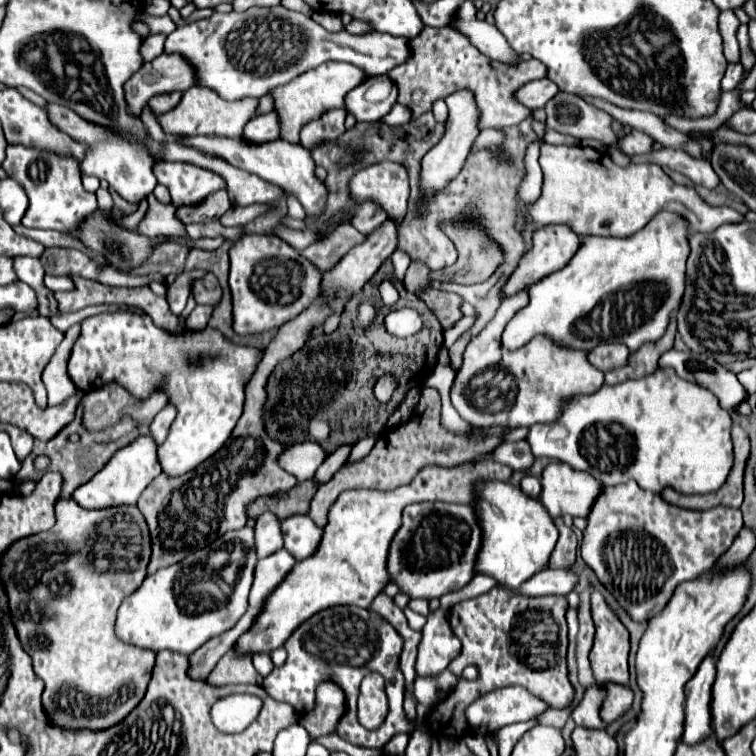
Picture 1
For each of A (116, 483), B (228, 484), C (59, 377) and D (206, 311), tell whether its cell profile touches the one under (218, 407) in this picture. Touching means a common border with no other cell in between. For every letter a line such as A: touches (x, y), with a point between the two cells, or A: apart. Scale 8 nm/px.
A: touches (158, 459)
B: touches (233, 428)
C: touches (69, 358)
D: touches (197, 330)

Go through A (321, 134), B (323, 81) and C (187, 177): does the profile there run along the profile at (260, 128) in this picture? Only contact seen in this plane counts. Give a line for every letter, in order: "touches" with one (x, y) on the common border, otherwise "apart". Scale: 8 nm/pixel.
A: apart
B: touches (279, 123)
C: apart

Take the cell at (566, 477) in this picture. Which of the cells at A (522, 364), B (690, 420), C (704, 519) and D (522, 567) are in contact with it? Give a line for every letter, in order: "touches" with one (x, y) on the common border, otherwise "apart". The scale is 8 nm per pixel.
A: apart
B: touches (581, 471)
C: touches (595, 502)
D: touches (546, 509)

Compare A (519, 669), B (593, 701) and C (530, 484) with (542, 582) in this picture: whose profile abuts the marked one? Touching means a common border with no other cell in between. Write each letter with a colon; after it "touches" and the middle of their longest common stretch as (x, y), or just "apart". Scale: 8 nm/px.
A: touches (540, 596)
B: apart
C: apart

